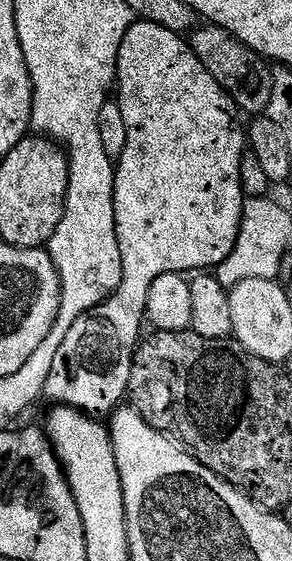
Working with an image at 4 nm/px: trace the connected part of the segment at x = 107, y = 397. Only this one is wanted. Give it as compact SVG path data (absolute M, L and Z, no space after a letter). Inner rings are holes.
M133 21L132 27L122 40L122 48L118 48L116 86L118 91L120 90L118 101L122 108L122 116L126 119L126 148L115 163L116 179L114 180L114 220L118 236L118 252L122 252L122 280L118 284L118 288L101 306L95 306L90 312L86 312L78 320L74 320L74 328L70 328L70 332L66 332L66 340L62 340L62 344L54 356L54 368L50 368L48 383L43 392L43 397L49 398L49 403L57 406L73 406L75 410L82 410L89 416L111 415L123 403L120 401L125 401L130 384L132 361L136 355L136 347L142 341L142 331L146 323L150 284L154 280L158 280L158 276L187 275L188 270L208 272L225 262L230 256L230 252L234 252L234 244L238 240L238 232L244 219L246 201L246 195L240 183L240 165L246 153L246 134L242 126L236 123L238 107L232 103L232 99L218 84L218 80L214 80L214 76L210 76L210 72L206 72L202 60L198 60L191 45L181 35L170 32L153 22Z

